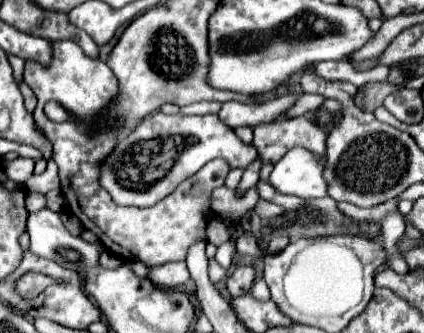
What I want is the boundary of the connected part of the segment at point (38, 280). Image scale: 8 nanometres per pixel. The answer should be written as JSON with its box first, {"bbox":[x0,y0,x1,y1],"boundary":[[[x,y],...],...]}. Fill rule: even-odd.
{"bbox":[16,272,54,298],"boundary":[[[30,272],[30,274],[26,274],[24,278],[18,280],[16,290],[18,290],[22,296],[32,298],[32,296],[38,296],[38,294],[40,294],[44,288],[48,288],[52,282],[54,282],[54,280],[52,280],[50,276],[46,276],[46,274]]]}

